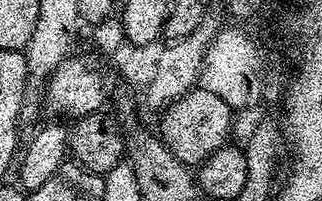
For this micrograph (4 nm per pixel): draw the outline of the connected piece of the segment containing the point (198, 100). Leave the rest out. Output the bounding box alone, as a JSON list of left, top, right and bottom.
[159,87,233,167]

